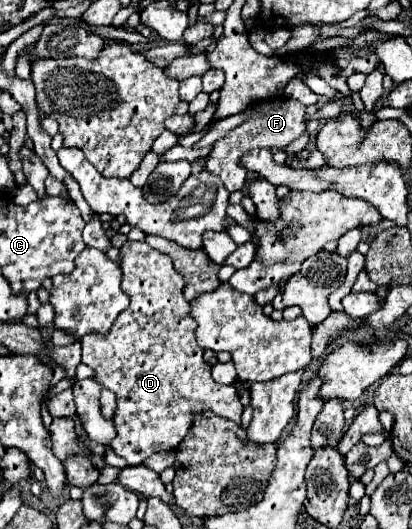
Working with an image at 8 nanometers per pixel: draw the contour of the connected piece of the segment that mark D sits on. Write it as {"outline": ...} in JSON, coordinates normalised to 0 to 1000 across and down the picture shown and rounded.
{"outline":[[[303,457],[289,473],[289,503],[299,510],[294,544],[318,563],[318,575],[284,597],[260,631],[216,628],[197,639],[197,654],[201,688],[226,696],[231,715],[284,749],[284,775],[274,786],[284,824],[269,832],[269,843],[313,881],[333,881],[371,854],[425,851],[454,820],[468,783],[512,775],[527,786],[585,798],[590,767],[566,730],[527,726],[512,715],[512,692],[498,688],[493,662],[473,650],[473,609],[454,590],[454,567],[444,560],[449,529],[420,507],[415,488],[371,473],[357,457]]]}

